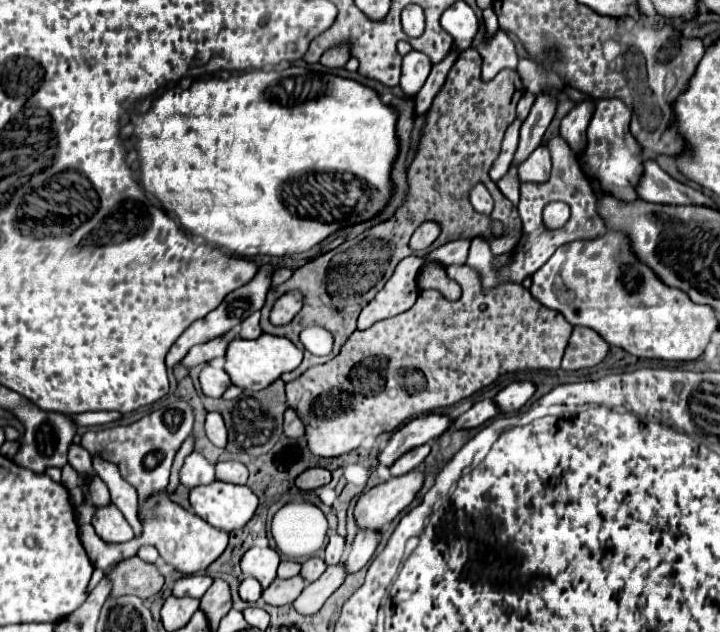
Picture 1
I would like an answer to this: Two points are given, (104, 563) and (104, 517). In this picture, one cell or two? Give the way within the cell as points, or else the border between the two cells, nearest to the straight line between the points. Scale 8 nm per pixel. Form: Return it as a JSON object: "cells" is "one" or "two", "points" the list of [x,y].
{"cells":"two","points":[[90,524],[93,525],[95,531],[97,532],[97,535],[99,535],[101,539],[104,539],[109,543],[123,543]]}

